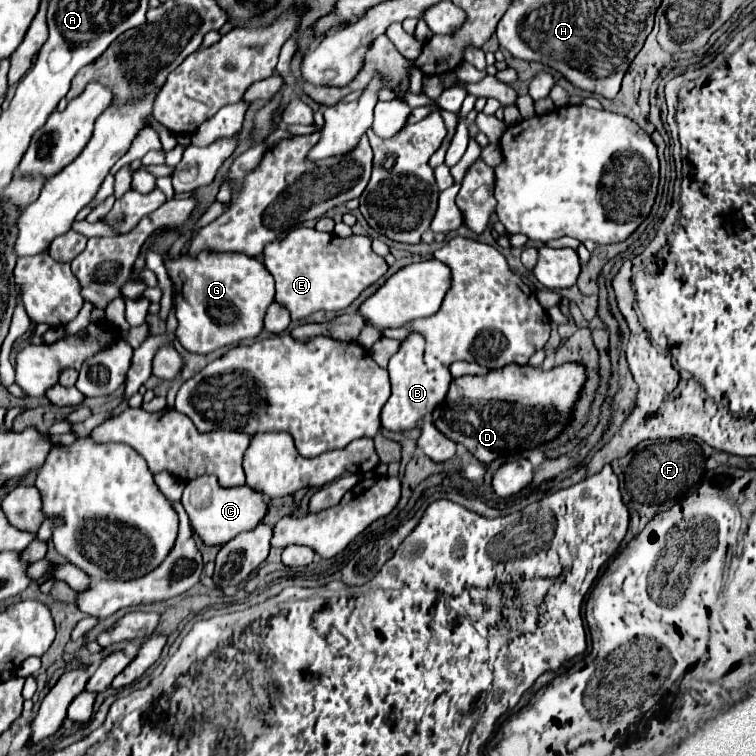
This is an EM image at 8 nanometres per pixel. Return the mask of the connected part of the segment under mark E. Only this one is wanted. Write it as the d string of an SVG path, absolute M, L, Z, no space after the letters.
M292 228L282 240L274 240L264 248L264 266L276 280L276 304L290 312L292 320L300 320L318 310L342 310L360 296L364 288L374 284L388 272L388 264L382 256L372 250L370 236L348 236L340 238L336 234L322 234L314 228Z

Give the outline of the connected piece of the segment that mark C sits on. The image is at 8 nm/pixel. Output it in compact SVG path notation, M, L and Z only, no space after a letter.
M202 476L192 480L184 488L182 506L190 516L190 524L200 534L204 544L226 544L228 540L236 538L240 532L254 530L268 512L268 502L264 500L262 492L250 486L236 486L236 488L222 488L214 476Z

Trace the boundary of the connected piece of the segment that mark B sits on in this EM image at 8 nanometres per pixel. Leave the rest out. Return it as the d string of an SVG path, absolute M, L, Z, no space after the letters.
M410 334L406 340L402 340L400 350L390 358L388 364L388 374L392 382L392 396L382 408L382 428L392 430L392 432L404 432L416 428L416 424L426 416L436 410L438 404L444 402L450 386L450 376L440 376L436 372L428 372L422 362L422 338L418 334Z

